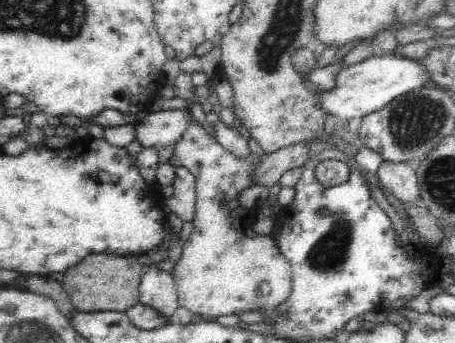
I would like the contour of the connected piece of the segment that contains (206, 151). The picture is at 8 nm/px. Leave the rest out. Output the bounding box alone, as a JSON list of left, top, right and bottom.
[168,119,291,319]

